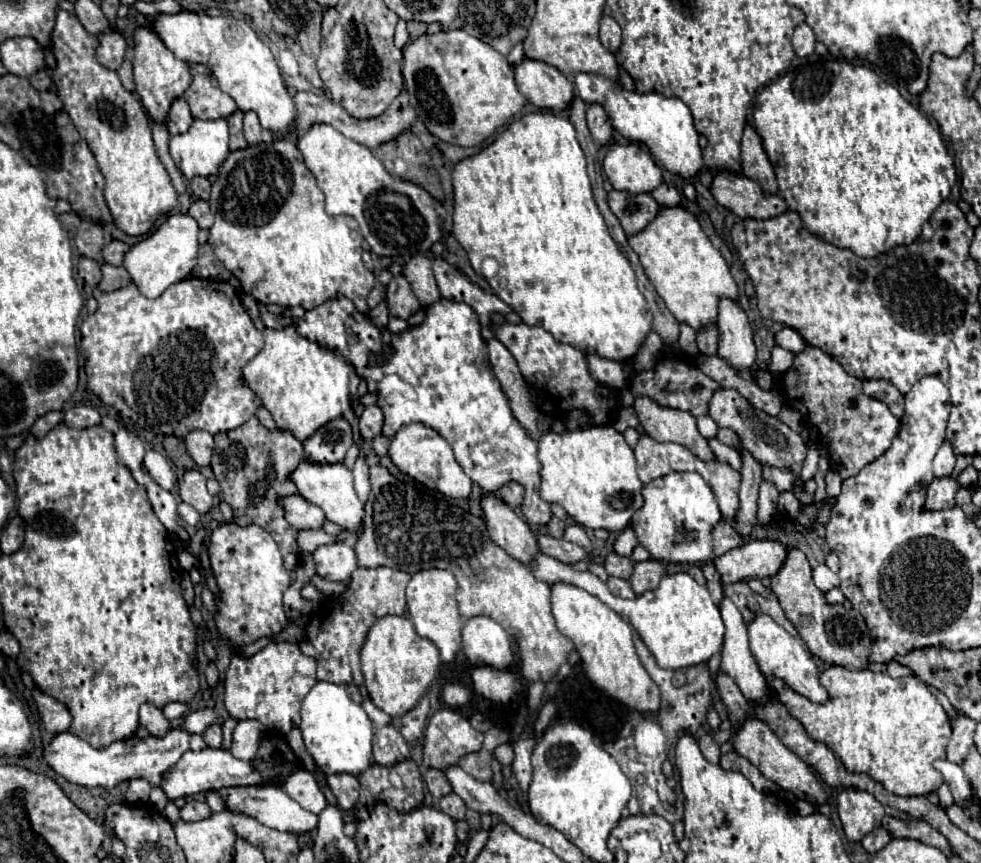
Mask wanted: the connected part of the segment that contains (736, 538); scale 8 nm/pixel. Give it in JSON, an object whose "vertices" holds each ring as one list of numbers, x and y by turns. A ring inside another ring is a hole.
{"vertices":[[721,520,713,526,713,552,715,552,715,556,723,556,727,550,737,548,741,544,743,544,743,538,737,534,737,530,727,520]]}

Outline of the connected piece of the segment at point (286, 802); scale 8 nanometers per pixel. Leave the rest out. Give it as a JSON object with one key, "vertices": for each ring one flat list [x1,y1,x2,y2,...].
{"vertices":[[247,786,247,788,221,788,221,796,231,812,243,812,253,818,257,818,261,824,279,830,279,832,291,832,291,834,307,834,313,828,317,828,319,816,313,812,303,810,281,786]]}

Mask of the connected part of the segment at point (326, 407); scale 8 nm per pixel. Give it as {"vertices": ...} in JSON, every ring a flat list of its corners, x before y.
{"vertices":[[287,326,283,330,263,330,265,336,265,346,263,350,243,368,243,376,251,390,263,400,263,406,271,412,275,424,279,430,289,430,293,436,301,442,305,442,313,432,317,432,323,424,329,420,339,418,343,413,351,408,351,397,349,392,349,366,337,352,325,350,321,344,307,340,301,336,295,326]]}

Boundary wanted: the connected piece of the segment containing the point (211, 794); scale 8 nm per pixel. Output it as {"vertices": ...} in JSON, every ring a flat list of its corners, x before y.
{"vertices":[[211,790,206,794,206,802,209,804,213,812,221,812,225,809,224,801,222,800,217,790]]}

